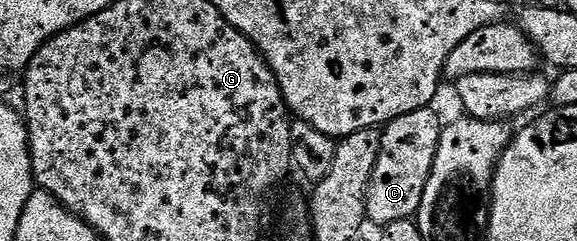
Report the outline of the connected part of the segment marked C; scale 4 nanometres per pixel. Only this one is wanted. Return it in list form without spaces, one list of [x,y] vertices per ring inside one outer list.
[[[432,106],[420,107],[418,111],[384,124],[379,161],[375,161],[375,173],[371,173],[365,202],[365,213],[370,224],[388,225],[416,216],[423,201],[423,189],[427,189],[427,177],[431,177],[431,169],[435,165],[443,126],[443,119],[433,110]]]

